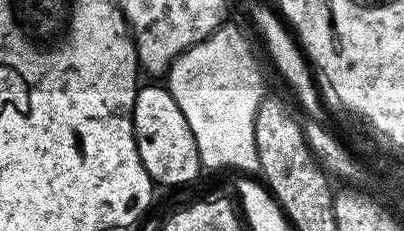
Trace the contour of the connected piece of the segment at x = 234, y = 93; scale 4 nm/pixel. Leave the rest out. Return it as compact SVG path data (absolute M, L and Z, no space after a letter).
M221 25L207 40L187 48L187 52L171 63L167 88L191 127L191 136L195 136L206 171L253 172L257 170L255 112L267 90L261 83L261 70L253 59L253 50L244 32L229 25Z

